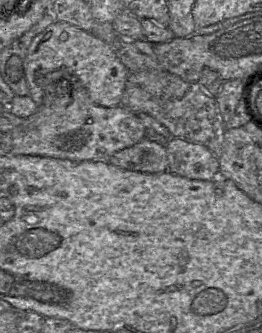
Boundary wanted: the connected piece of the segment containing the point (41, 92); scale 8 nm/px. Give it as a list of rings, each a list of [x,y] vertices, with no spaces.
[[[54,22],[32,40],[25,58],[25,74],[29,87],[28,96],[32,98],[38,107],[44,103],[46,89],[47,93],[51,93],[51,90],[52,92],[57,90],[54,83],[63,77],[63,73],[75,76],[87,90],[92,102],[102,107],[116,107],[122,104],[126,82],[130,74],[112,47],[94,33],[81,30],[66,22]]]

